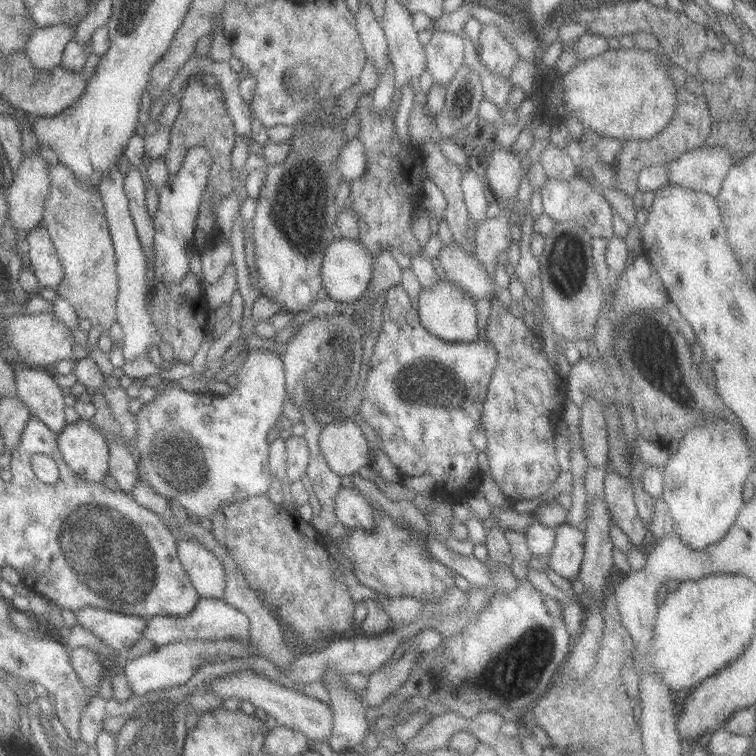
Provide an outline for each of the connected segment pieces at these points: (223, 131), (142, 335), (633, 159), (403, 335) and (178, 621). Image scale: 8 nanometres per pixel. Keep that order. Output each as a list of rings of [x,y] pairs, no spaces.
[[[189,76],[187,87],[182,93],[175,120],[170,124],[169,148],[161,156],[169,173],[174,173],[183,160],[185,150],[199,145],[205,147],[210,154],[210,170],[207,174],[207,192],[216,192],[220,199],[227,198],[232,190],[232,175],[229,154],[235,142],[235,134],[231,117],[226,113],[226,107],[221,96],[222,90],[205,86],[202,76]]]
[[[112,166],[98,184],[98,194],[103,206],[103,216],[108,228],[109,238],[114,250],[115,272],[117,277],[118,293],[115,303],[115,321],[121,329],[121,340],[119,347],[122,352],[123,363],[130,363],[139,356],[146,356],[149,345],[158,345],[156,326],[148,315],[145,306],[145,270],[146,256],[142,251],[140,241],[128,211],[128,204],[123,192],[124,176],[119,173],[116,166]]]
[[[676,88],[676,105],[670,123],[651,138],[624,141],[620,153],[616,156],[616,160],[612,165],[614,170],[613,178],[617,183],[616,190],[622,192],[625,196],[632,197],[637,192],[634,185],[637,171],[653,164],[670,163],[681,153],[704,145],[704,140],[709,134],[710,115],[707,99],[696,98],[688,90]]]
[[[400,286],[388,288],[383,298],[385,300],[381,304],[381,330],[375,339],[372,355],[369,356],[369,360],[366,362],[369,371],[366,372],[365,384],[361,388],[359,404],[355,408],[355,417],[359,417],[369,428],[372,428],[377,433],[377,436],[381,439],[381,450],[383,450],[387,460],[393,464],[401,477],[418,477],[425,473],[433,479],[434,484],[439,484],[439,486],[447,484],[447,482],[461,482],[461,486],[463,486],[465,482],[469,482],[469,480],[473,480],[477,476],[477,470],[479,469],[476,462],[478,451],[470,443],[470,438],[479,424],[481,406],[486,394],[485,390],[487,389],[493,367],[496,365],[495,351],[488,345],[486,339],[476,339],[469,343],[449,343],[429,334],[425,327],[421,326],[417,311],[411,307],[411,299]]]
[[[199,598],[195,606],[185,615],[176,616],[152,616],[145,619],[145,626],[141,631],[140,636],[151,641],[155,647],[163,644],[169,644],[173,641],[181,640],[219,640],[221,638],[234,638],[235,640],[247,640],[248,620],[244,614],[238,610],[227,606],[222,600],[215,598]]]

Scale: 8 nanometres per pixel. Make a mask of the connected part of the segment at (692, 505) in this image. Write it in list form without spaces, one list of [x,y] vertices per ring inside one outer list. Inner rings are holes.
[[[729,421],[702,422],[681,438],[662,468],[661,497],[673,521],[673,534],[687,549],[703,551],[727,533],[744,503],[741,490],[749,470],[747,448]]]

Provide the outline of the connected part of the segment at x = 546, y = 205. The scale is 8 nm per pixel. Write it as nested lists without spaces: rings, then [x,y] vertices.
[[[576,177],[567,180],[545,178],[545,182],[538,188],[541,195],[543,214],[553,222],[574,222],[578,224],[590,238],[603,238],[609,240],[614,236],[612,231],[611,212],[609,203],[595,188],[583,179]]]

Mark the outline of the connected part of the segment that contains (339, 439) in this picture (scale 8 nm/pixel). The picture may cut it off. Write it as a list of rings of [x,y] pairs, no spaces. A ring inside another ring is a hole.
[[[352,419],[323,426],[318,434],[318,449],[327,467],[339,477],[355,476],[359,468],[372,465],[373,454]]]

